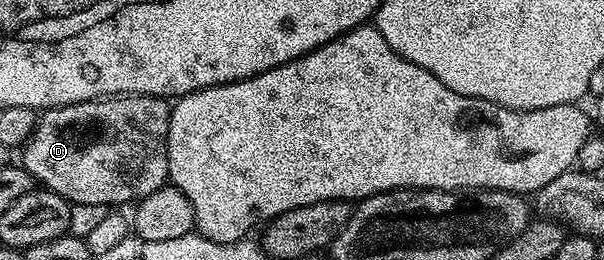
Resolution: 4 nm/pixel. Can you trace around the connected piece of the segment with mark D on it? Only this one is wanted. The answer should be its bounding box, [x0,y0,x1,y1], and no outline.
[20,95,171,209]

